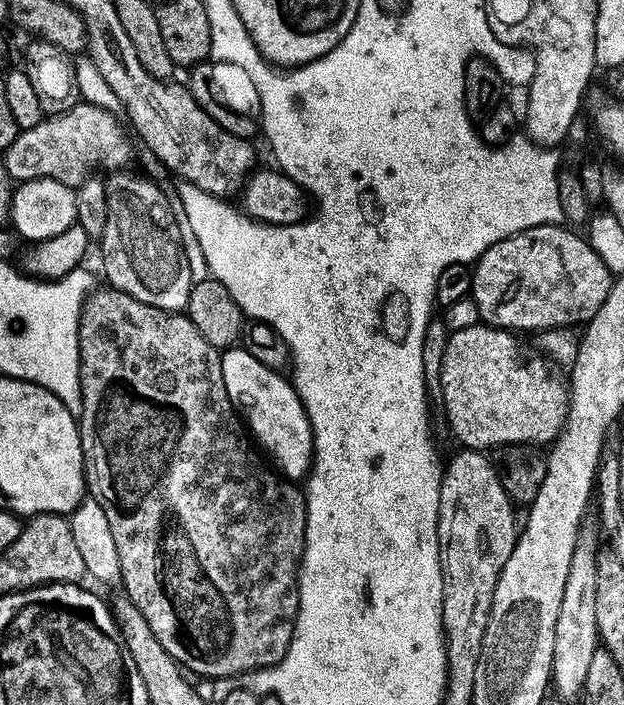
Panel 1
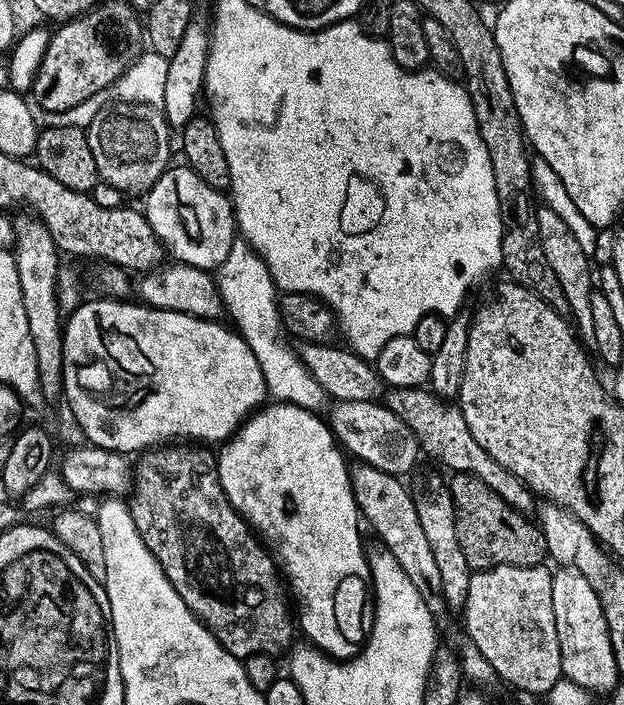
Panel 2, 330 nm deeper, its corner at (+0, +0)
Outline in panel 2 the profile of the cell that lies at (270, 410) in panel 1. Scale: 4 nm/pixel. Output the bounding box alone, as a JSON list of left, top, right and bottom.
[216,402,370,660]

